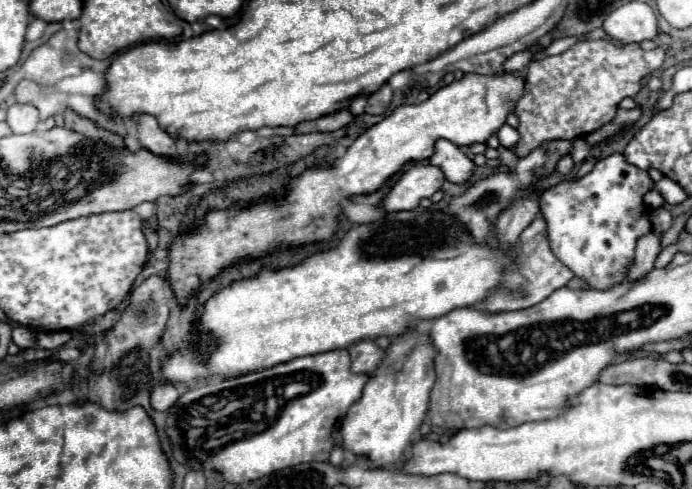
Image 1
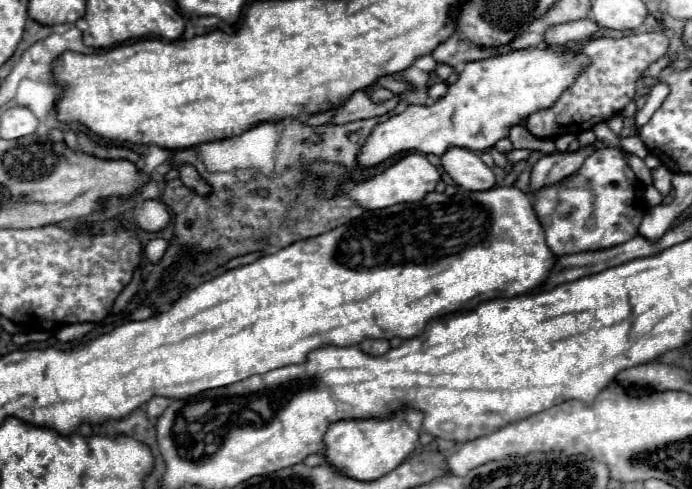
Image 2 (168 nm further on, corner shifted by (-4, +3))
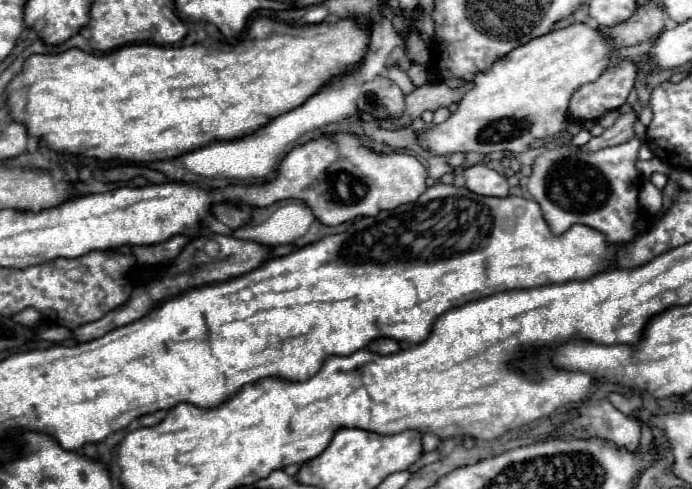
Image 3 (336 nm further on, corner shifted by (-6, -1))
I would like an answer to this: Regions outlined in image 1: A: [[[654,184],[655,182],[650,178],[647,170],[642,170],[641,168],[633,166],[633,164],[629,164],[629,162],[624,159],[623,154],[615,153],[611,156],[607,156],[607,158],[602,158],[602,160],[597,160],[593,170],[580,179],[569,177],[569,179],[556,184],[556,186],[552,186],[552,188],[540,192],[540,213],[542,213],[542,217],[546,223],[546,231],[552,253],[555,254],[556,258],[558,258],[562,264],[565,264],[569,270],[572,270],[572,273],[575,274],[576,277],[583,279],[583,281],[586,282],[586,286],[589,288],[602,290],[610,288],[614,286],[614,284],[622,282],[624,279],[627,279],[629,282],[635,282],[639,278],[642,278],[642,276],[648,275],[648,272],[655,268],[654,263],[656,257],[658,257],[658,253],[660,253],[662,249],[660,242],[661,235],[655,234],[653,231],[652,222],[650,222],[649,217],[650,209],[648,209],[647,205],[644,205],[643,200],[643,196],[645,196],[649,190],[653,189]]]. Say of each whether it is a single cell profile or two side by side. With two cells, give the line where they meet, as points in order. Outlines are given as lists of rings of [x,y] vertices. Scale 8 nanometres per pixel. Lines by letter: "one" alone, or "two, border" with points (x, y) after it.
A: two, border (652, 231), (650, 230), (636, 241), (633, 260), (628, 267), (626, 278)

